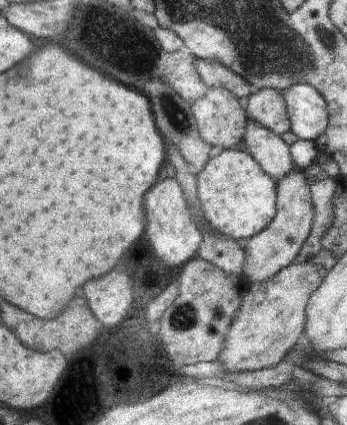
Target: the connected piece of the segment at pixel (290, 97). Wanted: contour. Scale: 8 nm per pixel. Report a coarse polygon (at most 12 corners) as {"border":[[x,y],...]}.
{"border":[[304,83],[282,93],[298,140],[320,141],[330,123],[323,94]]}

